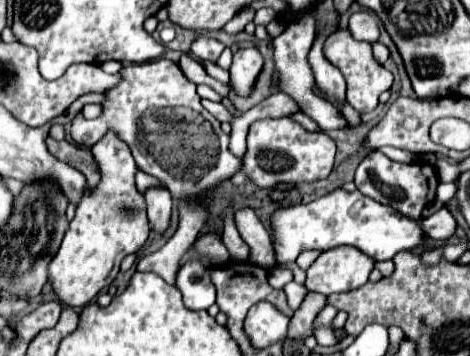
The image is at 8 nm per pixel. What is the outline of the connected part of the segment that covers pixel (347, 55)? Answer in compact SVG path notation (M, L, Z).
M338 30L338 32L334 32L334 36L330 36L330 40L326 40L326 58L344 74L346 84L348 84L346 100L360 114L372 112L378 106L378 96L382 92L386 92L394 82L394 76L374 60L372 46L368 42L354 40L350 36L350 32L346 32L346 30Z

